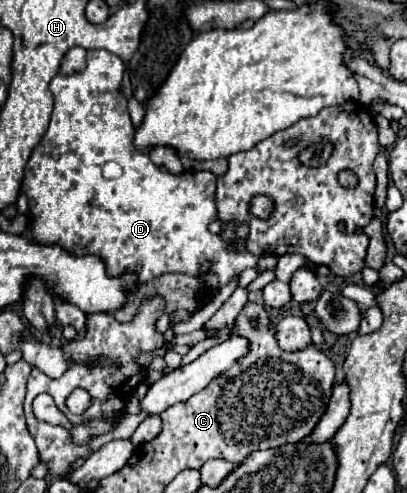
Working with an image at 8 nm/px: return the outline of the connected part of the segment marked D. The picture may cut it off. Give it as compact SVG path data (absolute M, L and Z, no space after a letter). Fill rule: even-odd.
M93 49L87 51L87 67L81 73L67 77L57 75L51 81L49 89L55 99L51 123L33 149L21 183L21 191L29 199L31 235L35 239L47 239L47 245L61 245L75 255L91 253L103 257L109 275L121 275L131 269L137 273L139 283L147 283L163 273L197 275L201 263L209 263L219 277L219 285L225 287L243 269L255 267L257 257L247 249L227 251L227 243L219 235L209 233L207 225L217 219L217 177L211 171L183 171L181 175L173 175L169 169L155 165L145 153L137 151L133 145L135 129L127 111L127 99L121 93L123 73L125 63L117 55L105 49Z

